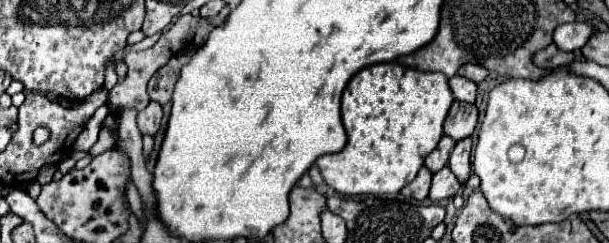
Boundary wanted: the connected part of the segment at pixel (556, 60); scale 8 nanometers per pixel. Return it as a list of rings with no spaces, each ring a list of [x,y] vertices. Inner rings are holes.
[[[548,45],[546,49],[540,49],[538,53],[534,53],[532,57],[532,63],[536,67],[542,67],[542,69],[556,69],[556,67],[566,67],[574,61],[574,55],[572,53],[564,53],[560,51],[556,45]]]

